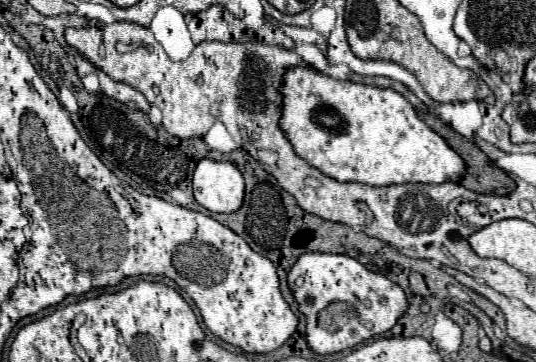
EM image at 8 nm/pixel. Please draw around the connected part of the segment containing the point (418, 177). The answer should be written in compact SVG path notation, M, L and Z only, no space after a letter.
M289 67L281 77L283 105L279 129L285 133L295 153L309 165L337 181L357 181L373 187L395 183L443 183L459 181L465 173L465 161L445 143L441 135L425 125L413 105L393 89L379 89L353 81L331 79L311 67Z

